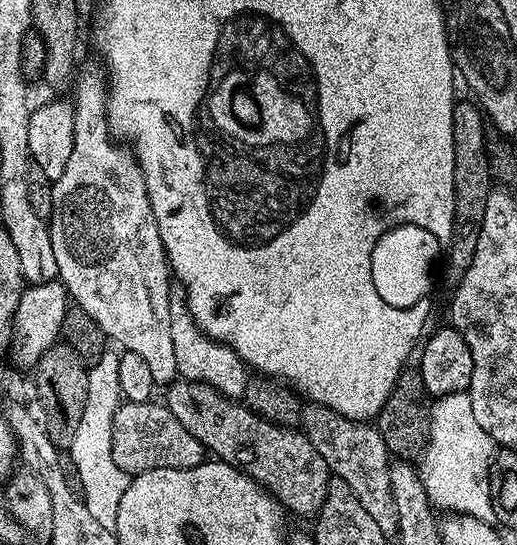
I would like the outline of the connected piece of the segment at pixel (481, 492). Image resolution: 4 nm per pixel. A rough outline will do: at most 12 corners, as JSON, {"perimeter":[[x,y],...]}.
{"perimeter":[[468,392],[438,397],[421,482],[438,510],[492,522],[492,435]]}

